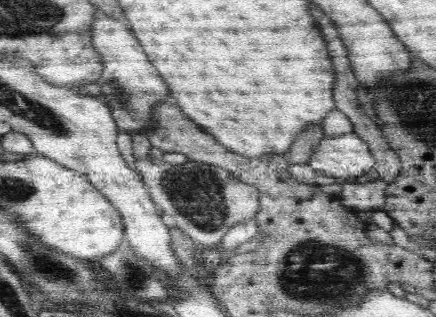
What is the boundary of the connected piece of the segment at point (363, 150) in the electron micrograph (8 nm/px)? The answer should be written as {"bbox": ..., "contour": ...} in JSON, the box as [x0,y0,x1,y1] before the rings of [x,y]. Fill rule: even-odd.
{"bbox":[307,132,375,181],"contour":[[[355,132],[343,137],[323,137],[307,164],[324,175],[346,181],[368,177],[369,171],[375,169],[369,144]]]}

